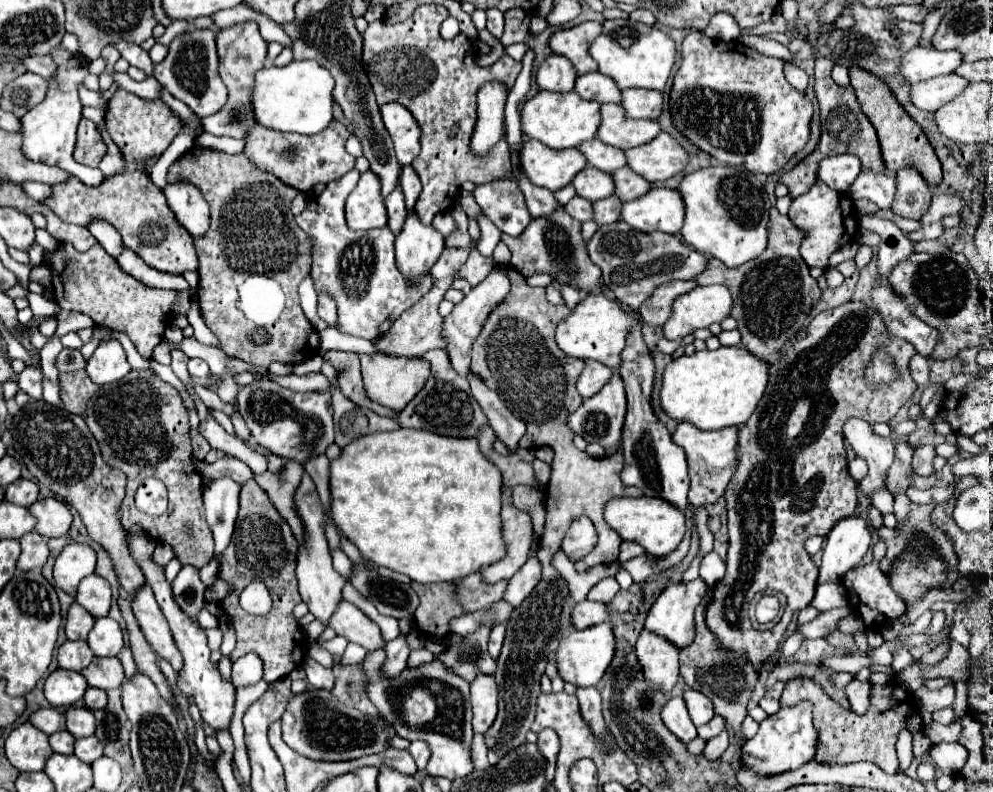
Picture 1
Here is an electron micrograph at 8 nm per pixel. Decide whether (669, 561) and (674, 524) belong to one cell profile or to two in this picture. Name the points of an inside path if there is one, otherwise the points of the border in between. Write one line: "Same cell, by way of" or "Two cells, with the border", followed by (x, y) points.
Two cells, with the border (645, 552), (661, 557), (672, 554), (677, 550), (685, 539), (687, 522), (685, 511)

